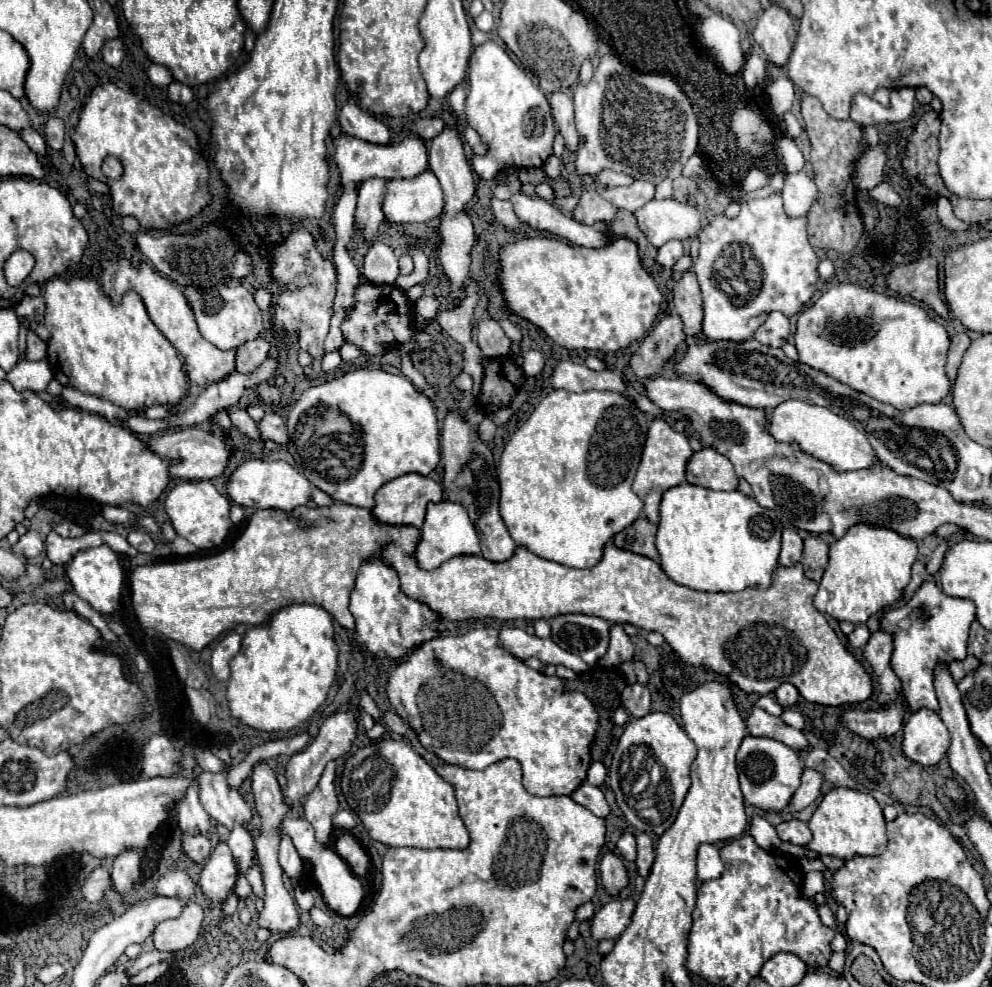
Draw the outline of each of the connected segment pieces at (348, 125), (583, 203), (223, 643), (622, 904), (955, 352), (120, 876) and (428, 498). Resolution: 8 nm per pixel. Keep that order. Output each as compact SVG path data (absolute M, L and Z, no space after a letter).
M349 99L341 113L339 113L339 123L343 127L343 133L363 139L367 143L375 145L389 145L391 143L391 131L377 121L373 115L361 111L353 99Z
M587 189L581 193L577 207L573 209L571 217L583 225L593 225L595 221L603 223L613 223L615 221L617 207L609 201L605 201L595 189Z
M229 631L213 649L213 659L211 659L211 667L213 667L213 675L219 681L227 681L231 671L229 671L229 661L231 657L239 651L241 647L241 637L235 631Z
M613 899L603 905L591 919L591 937L595 941L617 939L631 923L631 913L635 911L633 899Z
M967 335L967 339L953 339L953 341L951 341L949 357L947 357L947 377L949 377L951 381L955 381L955 377L957 377L957 367L959 367L959 363L961 363L961 359L963 359L963 355L965 355L965 351L967 351L969 345L971 345L969 335Z
M125 851L115 857L111 879L119 897L127 899L131 895L131 887L135 887L139 877L141 877L141 859L135 851Z
M407 473L385 483L377 491L375 501L373 515L377 515L381 523L409 523L421 527L427 503L443 501L443 487L431 477Z

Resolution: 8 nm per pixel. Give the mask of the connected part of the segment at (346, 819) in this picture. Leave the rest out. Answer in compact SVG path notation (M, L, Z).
M339 809L339 811L333 815L333 823L335 823L337 827L343 827L343 829L351 831L351 829L353 829L353 825L355 825L355 815L353 815L353 813L349 813L349 811Z

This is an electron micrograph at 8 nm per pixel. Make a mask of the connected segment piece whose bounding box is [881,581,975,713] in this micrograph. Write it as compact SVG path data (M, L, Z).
M925 581L905 607L893 609L883 617L881 629L893 635L895 645L891 667L903 683L903 697L911 711L919 711L923 707L935 713L939 711L933 687L935 663L965 659L969 625L973 623L973 619L975 619L975 603L971 599L945 595L943 589L935 585L935 581Z

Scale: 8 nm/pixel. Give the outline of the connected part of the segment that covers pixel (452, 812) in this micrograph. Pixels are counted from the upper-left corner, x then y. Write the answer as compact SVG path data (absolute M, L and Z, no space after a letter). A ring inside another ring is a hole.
M375 741L347 757L341 791L367 833L389 847L467 849L469 833L459 817L455 791L407 741Z

